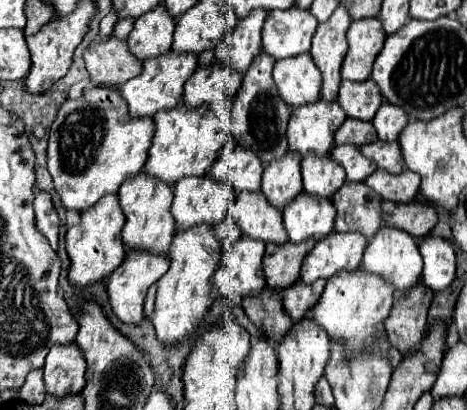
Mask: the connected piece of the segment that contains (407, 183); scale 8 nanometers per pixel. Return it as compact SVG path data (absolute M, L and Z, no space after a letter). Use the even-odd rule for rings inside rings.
M403 169L399 175L391 175L389 171L375 171L371 173L365 183L375 189L383 199L391 199L391 201L401 201L401 203L409 203L411 199L417 197L419 193L419 175L415 175L413 171Z

